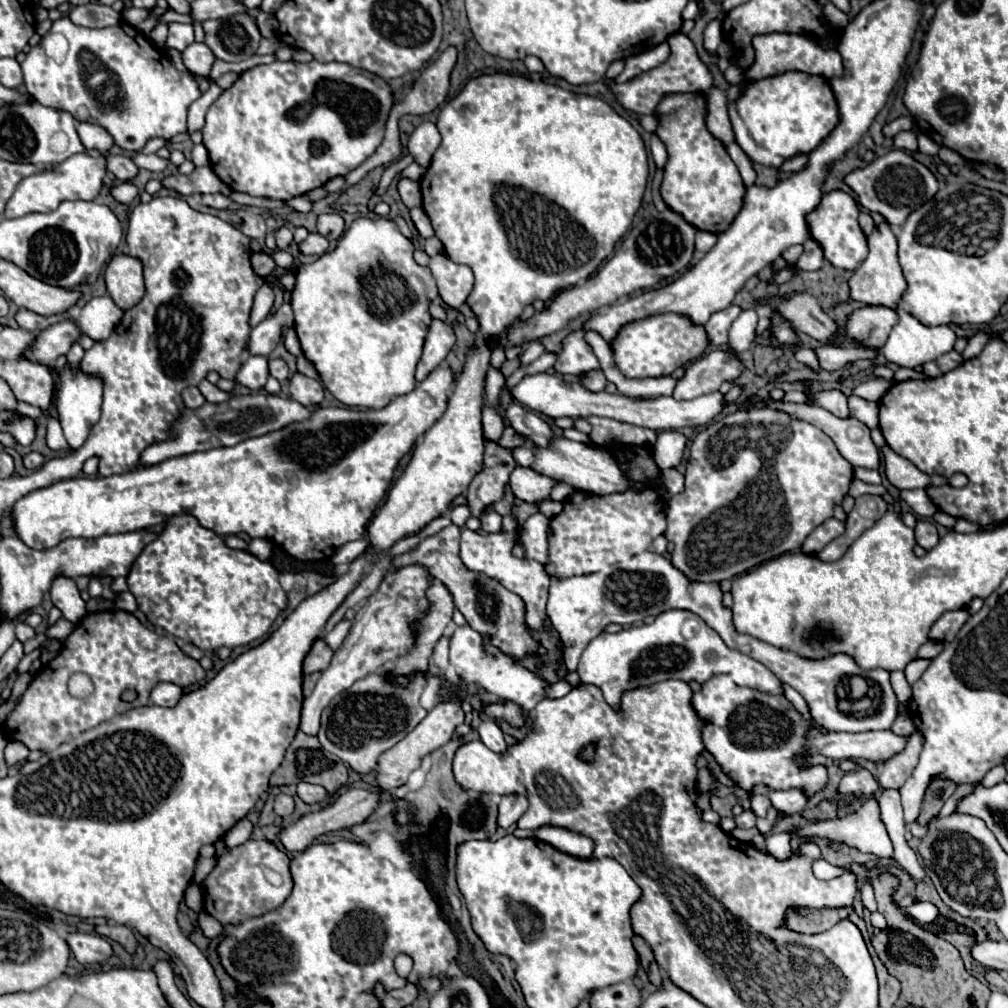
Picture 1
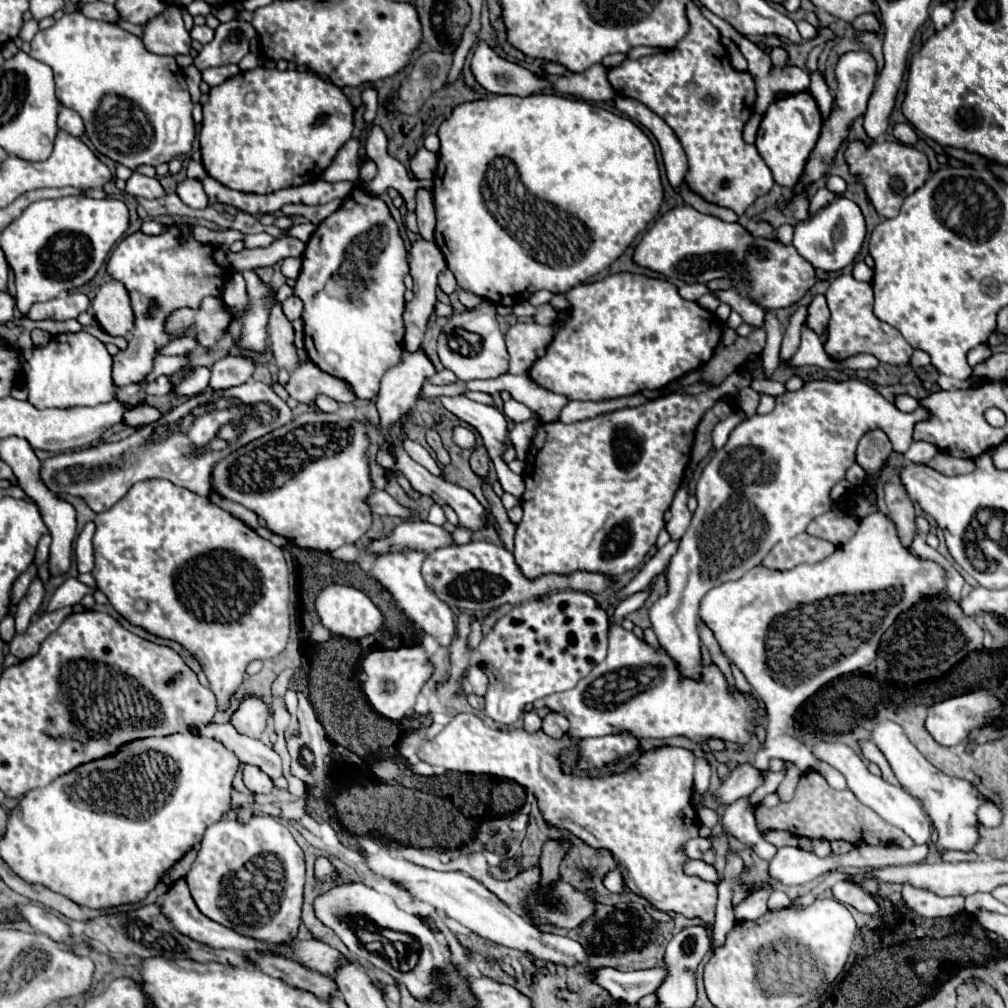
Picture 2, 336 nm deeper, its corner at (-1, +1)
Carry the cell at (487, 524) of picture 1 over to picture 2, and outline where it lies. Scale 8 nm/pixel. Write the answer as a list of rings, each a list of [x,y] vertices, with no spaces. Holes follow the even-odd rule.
[[[403,438],[403,448],[405,448],[405,452],[407,452],[415,462],[419,462],[421,466],[425,466],[431,474],[441,476],[441,470],[439,470],[439,466],[437,466],[437,462],[429,456],[429,452],[427,452],[421,444],[417,444],[417,442],[409,440],[409,438]]]

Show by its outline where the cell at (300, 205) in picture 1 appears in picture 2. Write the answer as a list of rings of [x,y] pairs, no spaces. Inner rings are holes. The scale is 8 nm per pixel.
[[[355,138],[345,142],[345,146],[341,146],[339,154],[335,154],[333,162],[323,170],[321,180],[325,180],[325,182],[341,182],[341,180],[349,180],[349,178],[359,178],[355,148],[359,150],[359,142]]]

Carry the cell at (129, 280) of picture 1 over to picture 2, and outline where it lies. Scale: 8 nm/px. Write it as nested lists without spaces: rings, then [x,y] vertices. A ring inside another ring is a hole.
[[[107,282],[97,290],[91,304],[95,320],[101,330],[109,336],[129,336],[133,330],[133,310],[129,304],[129,294],[121,282]]]

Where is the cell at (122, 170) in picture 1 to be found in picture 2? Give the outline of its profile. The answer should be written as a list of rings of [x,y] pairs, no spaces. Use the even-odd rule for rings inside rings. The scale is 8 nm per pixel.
[[[133,172],[133,176],[127,180],[125,192],[135,198],[147,198],[147,200],[155,200],[155,198],[165,196],[165,190],[157,178],[147,178],[139,172]]]

